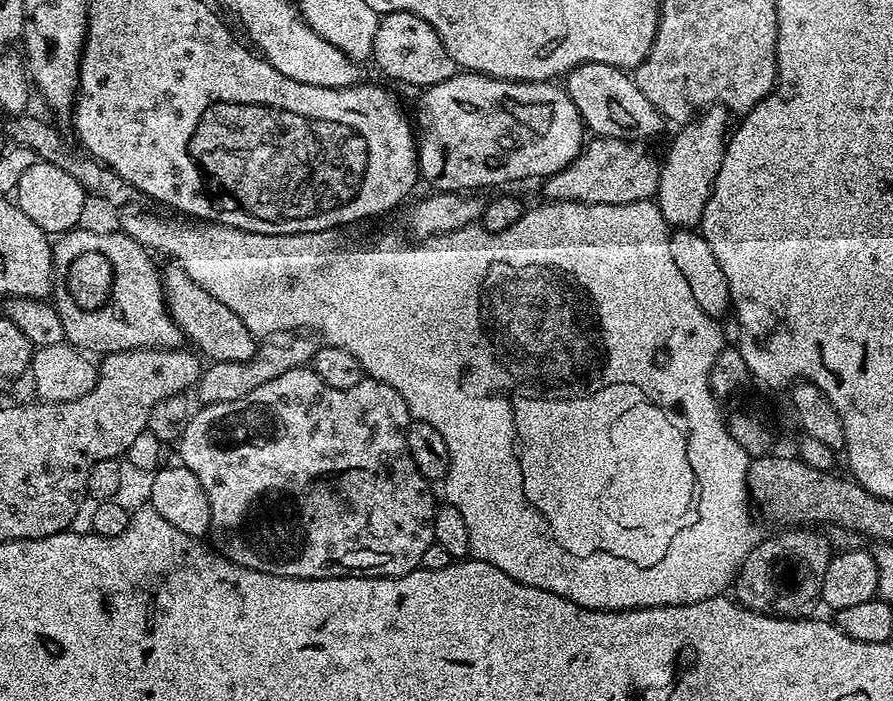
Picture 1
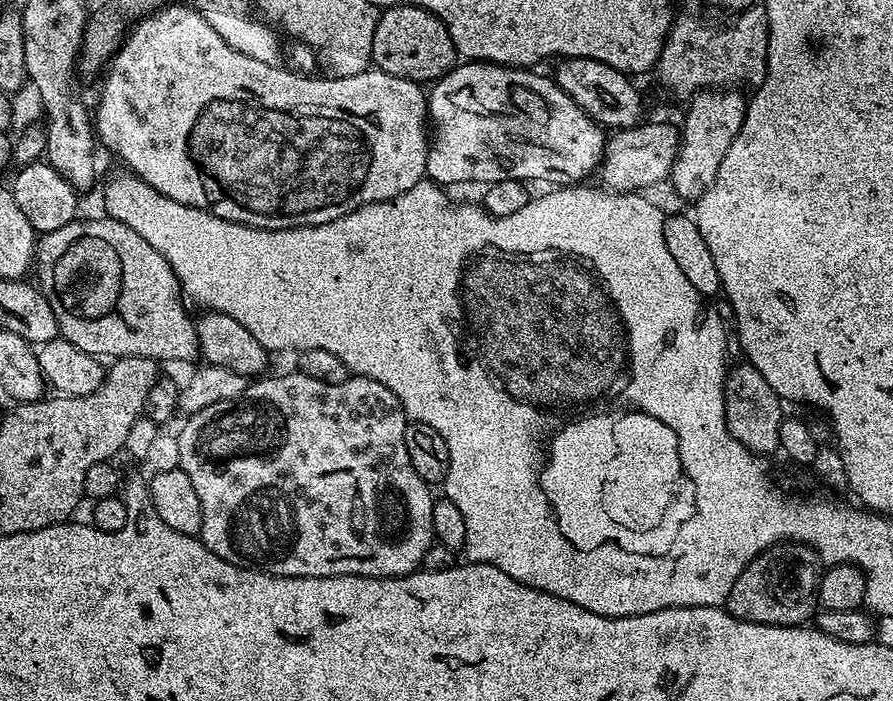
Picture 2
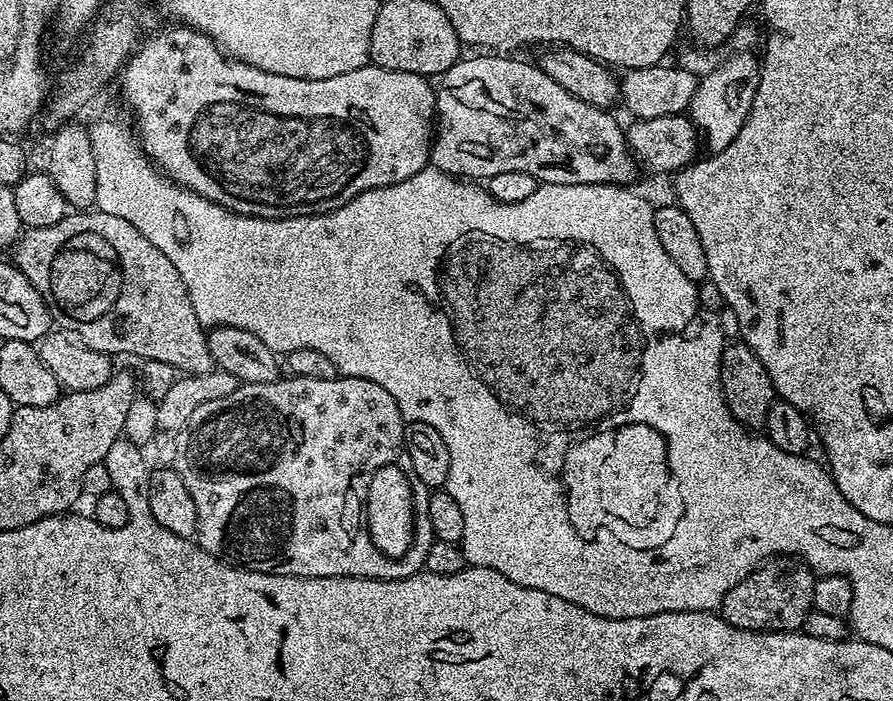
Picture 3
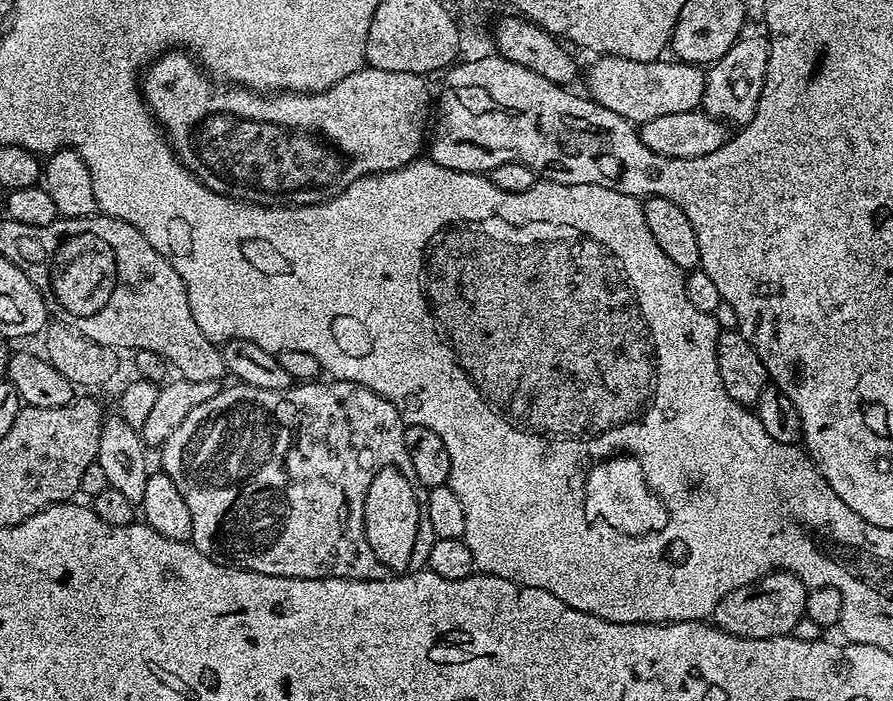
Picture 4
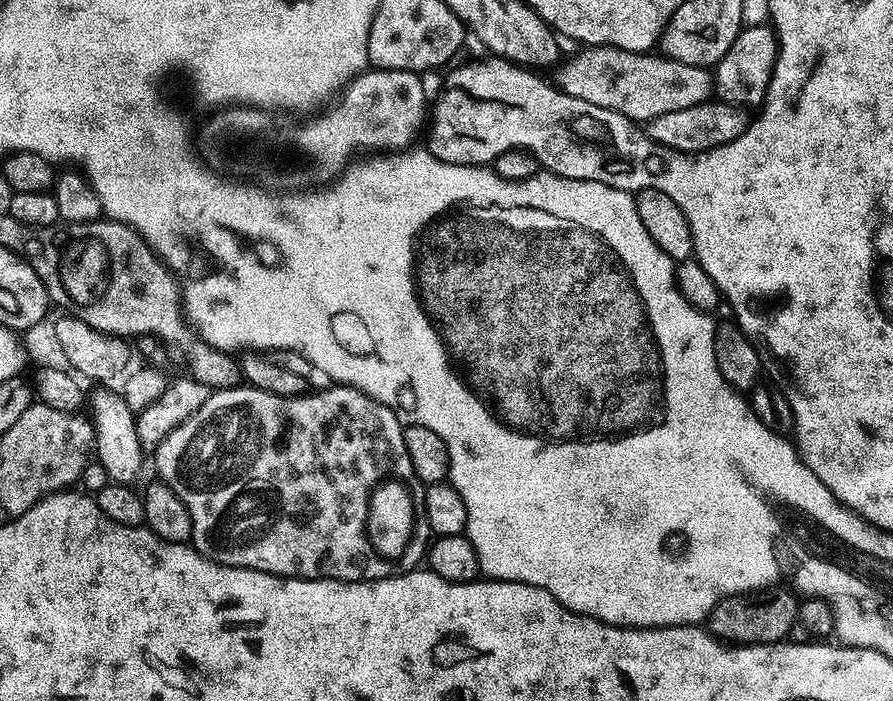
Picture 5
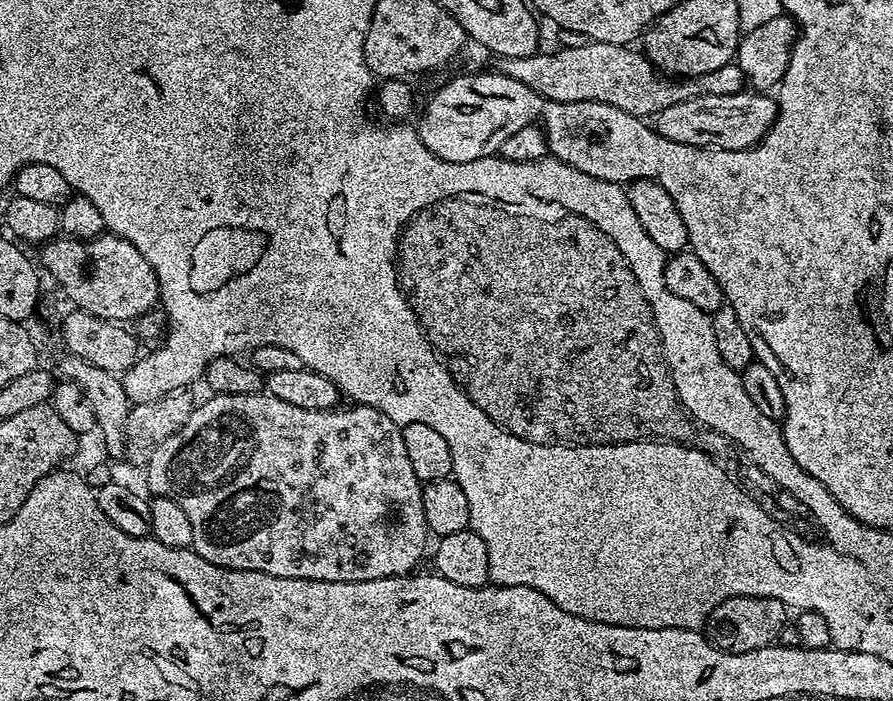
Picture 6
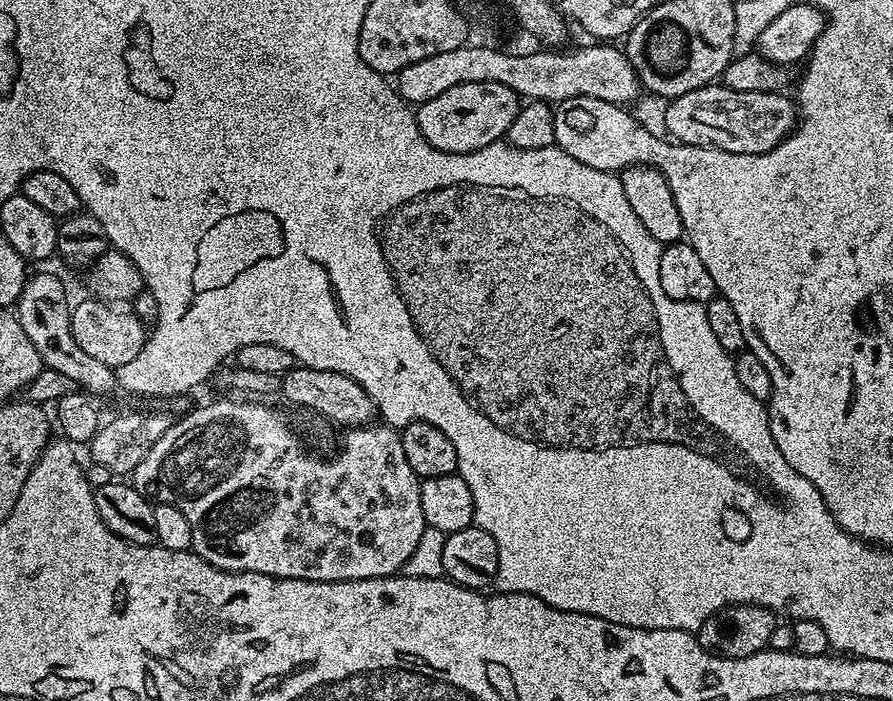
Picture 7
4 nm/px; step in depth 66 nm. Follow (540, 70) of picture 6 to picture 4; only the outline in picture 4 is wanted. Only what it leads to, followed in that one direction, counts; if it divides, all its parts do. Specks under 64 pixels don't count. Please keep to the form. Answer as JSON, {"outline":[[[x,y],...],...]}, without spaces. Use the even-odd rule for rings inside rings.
{"outline":[[[597,55],[588,68],[584,84],[587,95],[595,104],[614,110],[633,126],[650,122],[650,118],[662,118],[665,114],[686,114],[697,111],[704,102],[703,67],[686,64],[675,58],[661,58],[650,62],[634,62],[621,56]]]}

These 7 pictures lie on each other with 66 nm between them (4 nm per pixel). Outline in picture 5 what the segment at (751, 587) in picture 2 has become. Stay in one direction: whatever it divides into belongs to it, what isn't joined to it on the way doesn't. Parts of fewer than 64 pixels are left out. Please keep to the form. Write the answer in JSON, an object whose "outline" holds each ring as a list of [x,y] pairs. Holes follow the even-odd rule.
{"outline":[[[757,590],[742,596],[728,596],[714,606],[706,621],[707,631],[729,646],[787,641],[790,626],[798,622],[798,600],[791,591],[776,591],[780,590]]]}

